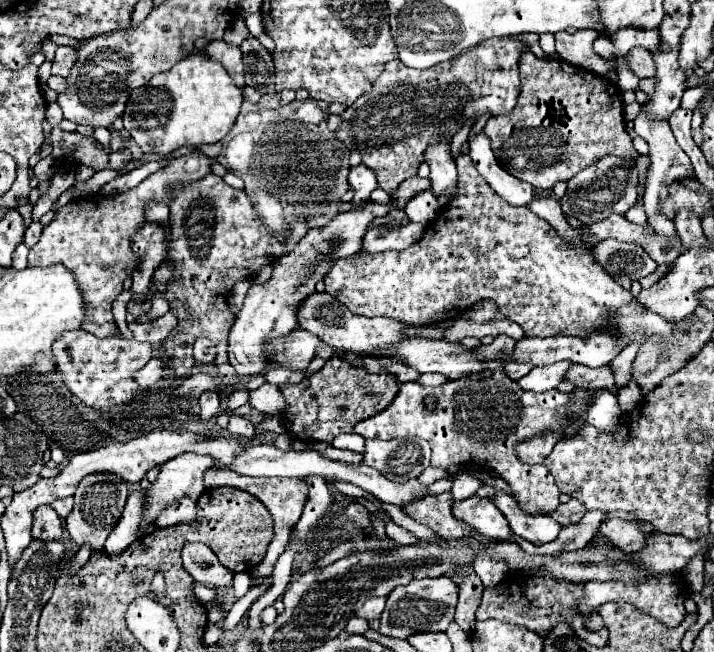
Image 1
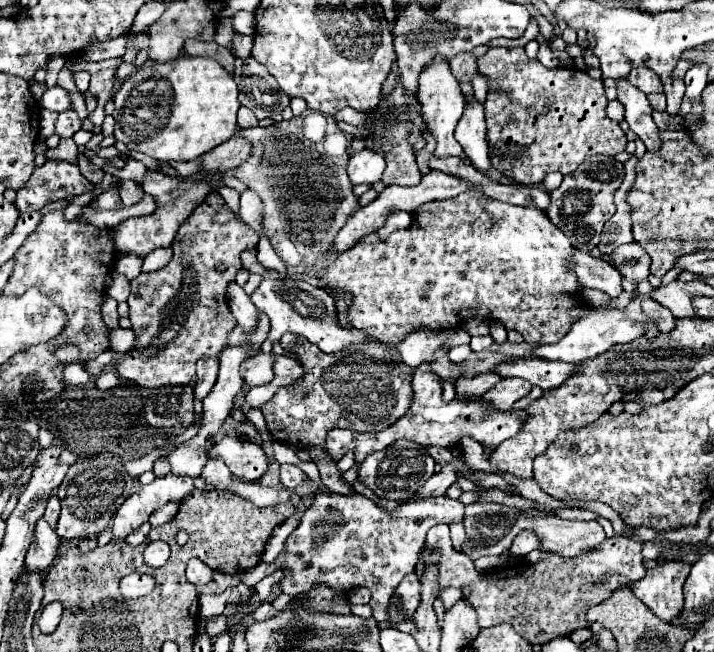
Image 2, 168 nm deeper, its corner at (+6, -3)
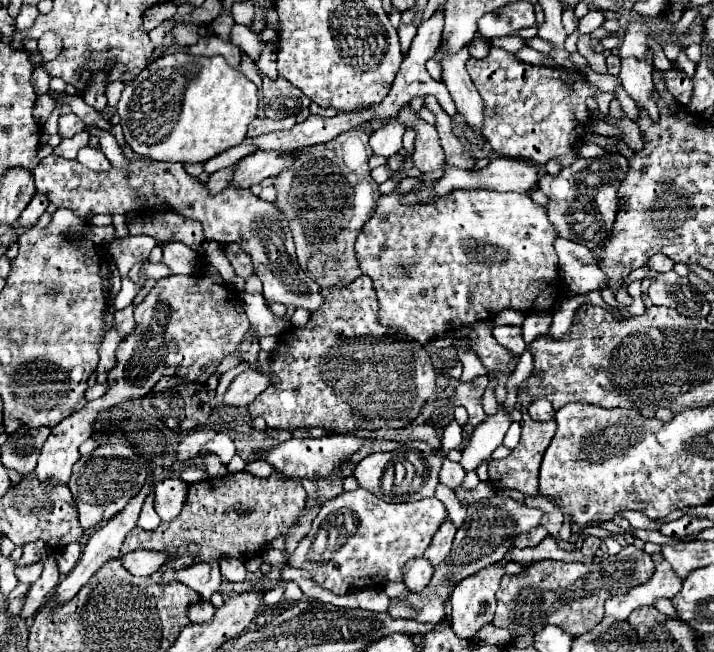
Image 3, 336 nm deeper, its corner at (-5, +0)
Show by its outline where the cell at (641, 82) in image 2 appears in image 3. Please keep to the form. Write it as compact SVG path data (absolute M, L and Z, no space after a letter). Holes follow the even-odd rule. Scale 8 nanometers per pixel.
M664 71L662 73L664 79L666 79L666 87L668 91L682 103L682 105L688 105L690 103L690 97L692 97L692 79L682 73L682 71Z

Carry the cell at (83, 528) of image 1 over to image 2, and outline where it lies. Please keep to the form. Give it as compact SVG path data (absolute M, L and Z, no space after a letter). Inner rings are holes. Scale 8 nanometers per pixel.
M93 456L75 462L69 466L69 472L59 486L59 500L61 500L61 516L57 522L57 534L63 540L83 540L95 538L109 528L117 506L125 502L127 494L133 492L133 478L125 472L125 468L109 456Z

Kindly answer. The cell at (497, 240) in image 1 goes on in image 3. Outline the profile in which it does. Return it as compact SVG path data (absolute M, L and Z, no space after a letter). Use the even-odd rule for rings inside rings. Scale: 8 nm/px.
M458 189L420 203L414 191L406 195L392 191L378 197L374 215L358 235L356 257L364 275L374 281L380 301L380 323L402 329L408 337L426 345L434 335L494 319L506 307L524 313L554 307L562 295L558 259L552 247L556 237L546 209L522 193Z

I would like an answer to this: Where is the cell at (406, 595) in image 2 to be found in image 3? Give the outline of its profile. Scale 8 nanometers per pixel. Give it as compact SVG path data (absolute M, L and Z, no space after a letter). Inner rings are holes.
M416 557L416 559L408 559L408 563L402 567L404 573L404 585L410 591L422 591L430 577L432 577L432 565L428 563L428 559L424 557Z

